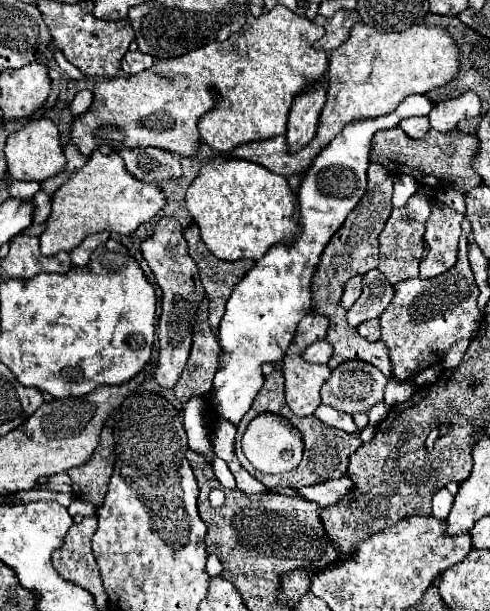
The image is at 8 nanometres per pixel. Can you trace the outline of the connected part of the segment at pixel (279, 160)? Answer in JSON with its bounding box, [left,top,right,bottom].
[230,21,458,177]

